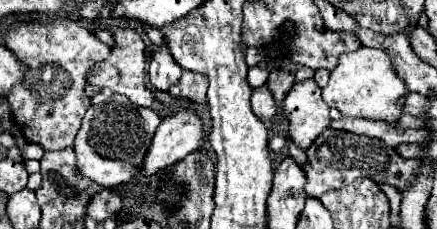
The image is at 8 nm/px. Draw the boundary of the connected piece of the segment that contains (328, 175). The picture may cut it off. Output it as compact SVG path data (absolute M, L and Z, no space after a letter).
M323 130L319 138L307 148L307 164L303 166L307 184L305 192L311 198L321 198L329 190L337 190L341 186L351 184L355 178L371 178L373 182L385 182L403 190L409 180L415 178L415 170L419 160L405 160L395 154L391 146L385 146L377 138L357 136L343 130Z

